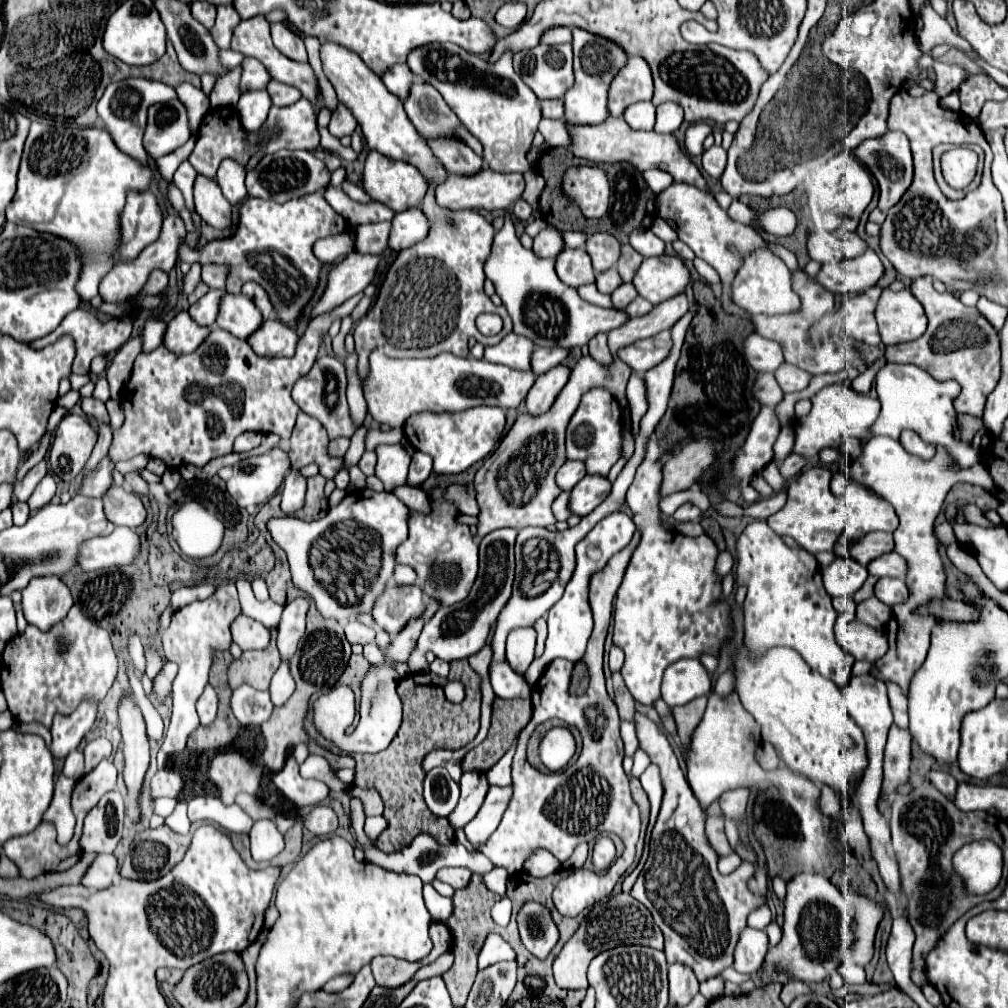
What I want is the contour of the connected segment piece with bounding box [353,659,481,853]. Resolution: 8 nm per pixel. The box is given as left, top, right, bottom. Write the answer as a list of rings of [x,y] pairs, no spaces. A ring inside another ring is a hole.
[[[467,659],[451,661],[451,671],[447,677],[439,677],[431,671],[427,673],[409,673],[397,685],[397,693],[403,703],[403,723],[397,731],[391,745],[375,755],[355,755],[357,761],[355,769],[355,785],[365,789],[375,789],[383,803],[385,811],[383,817],[387,819],[387,829],[375,839],[375,845],[385,853],[397,851],[405,847],[419,831],[431,831],[431,835],[439,835],[439,843],[451,845],[455,839],[453,825],[443,819],[435,817],[423,799],[423,781],[425,769],[423,759],[429,751],[435,749],[449,749],[455,751],[469,741],[475,739],[479,731],[479,707],[481,707],[481,677],[469,667]],[[447,681],[463,681],[465,683],[465,699],[461,705],[453,705],[443,695],[443,685]]]

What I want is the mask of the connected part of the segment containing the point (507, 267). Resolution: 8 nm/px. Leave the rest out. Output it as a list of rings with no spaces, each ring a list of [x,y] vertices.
[[[511,210],[504,213],[504,225],[495,233],[491,255],[485,263],[485,275],[493,281],[495,293],[501,297],[513,319],[513,331],[529,337],[537,347],[583,347],[591,335],[599,331],[611,331],[629,319],[625,311],[607,311],[603,307],[583,301],[577,289],[561,283],[555,273],[555,259],[543,259],[525,249],[515,235]]]

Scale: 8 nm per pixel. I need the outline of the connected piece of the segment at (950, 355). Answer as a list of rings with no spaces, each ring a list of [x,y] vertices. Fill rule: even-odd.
[[[919,277],[911,285],[911,293],[923,305],[925,315],[929,319],[927,331],[911,343],[899,343],[897,347],[887,347],[885,357],[889,363],[917,365],[939,381],[955,379],[961,385],[961,395],[955,399],[955,411],[959,415],[971,415],[975,419],[983,419],[987,397],[995,389],[1001,377],[999,333],[975,307],[965,307],[949,291],[937,293],[931,281],[933,281],[931,277]]]

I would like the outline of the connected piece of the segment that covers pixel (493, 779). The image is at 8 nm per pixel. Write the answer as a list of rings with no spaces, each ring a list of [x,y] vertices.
[[[517,739],[513,741],[511,749],[503,755],[503,761],[496,763],[495,767],[488,771],[488,781],[491,785],[511,785],[511,761],[513,761],[513,755],[515,755],[515,749],[517,749]]]

